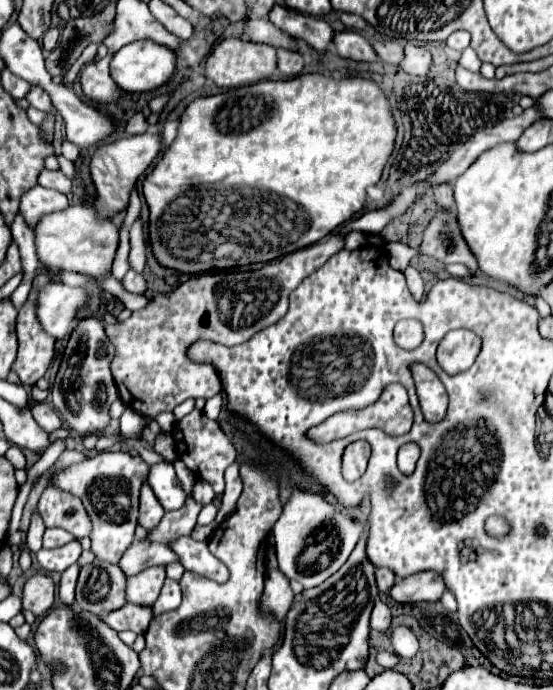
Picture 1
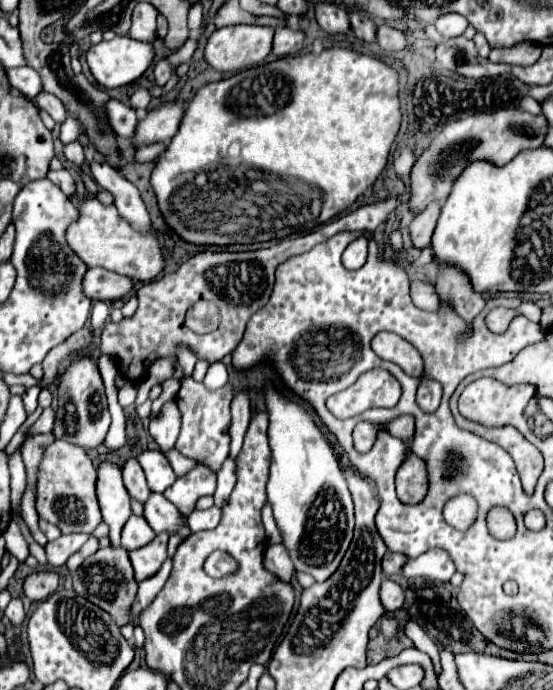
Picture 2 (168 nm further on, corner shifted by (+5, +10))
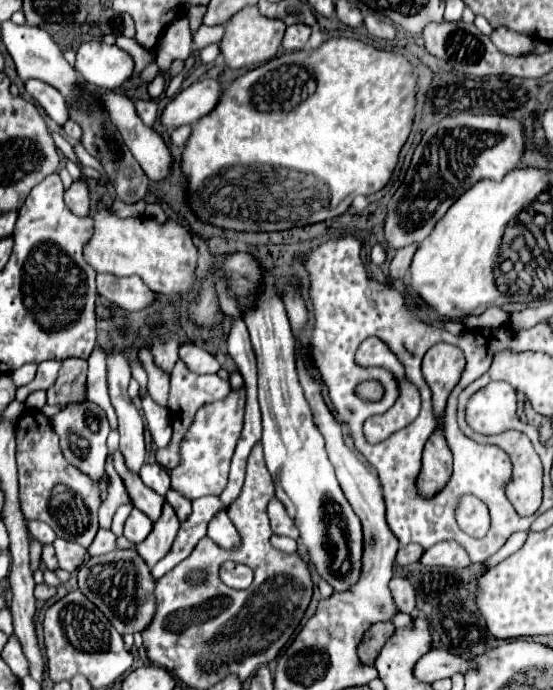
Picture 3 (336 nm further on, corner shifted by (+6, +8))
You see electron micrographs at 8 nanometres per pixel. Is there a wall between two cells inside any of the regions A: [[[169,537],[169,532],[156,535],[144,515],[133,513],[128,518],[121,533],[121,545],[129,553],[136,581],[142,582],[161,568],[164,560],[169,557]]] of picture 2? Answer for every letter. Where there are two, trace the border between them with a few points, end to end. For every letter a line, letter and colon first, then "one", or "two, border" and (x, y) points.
A: two, border (157, 535), (149, 542), (128, 552)

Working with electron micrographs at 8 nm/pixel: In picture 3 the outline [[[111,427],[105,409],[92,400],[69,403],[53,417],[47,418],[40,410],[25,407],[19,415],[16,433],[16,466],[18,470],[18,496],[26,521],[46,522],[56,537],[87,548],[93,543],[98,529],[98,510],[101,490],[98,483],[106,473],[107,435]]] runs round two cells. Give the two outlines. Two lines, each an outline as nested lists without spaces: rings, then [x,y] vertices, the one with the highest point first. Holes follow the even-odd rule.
[[[88,399],[69,403],[51,417],[49,424],[59,437],[60,448],[66,462],[82,470],[82,473],[90,477],[95,484],[102,482],[108,456],[107,435],[111,429],[105,409]]]
[[[27,407],[19,415],[15,433],[20,507],[26,521],[46,522],[56,537],[87,548],[100,528],[97,512],[102,503],[101,490],[82,470],[66,462],[49,421],[40,410]]]

